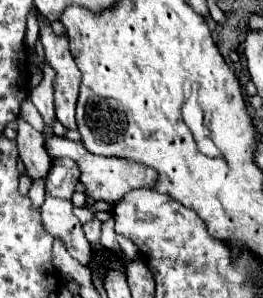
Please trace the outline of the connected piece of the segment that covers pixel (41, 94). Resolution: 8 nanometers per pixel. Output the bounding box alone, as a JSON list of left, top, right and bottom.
[30,64,54,128]

